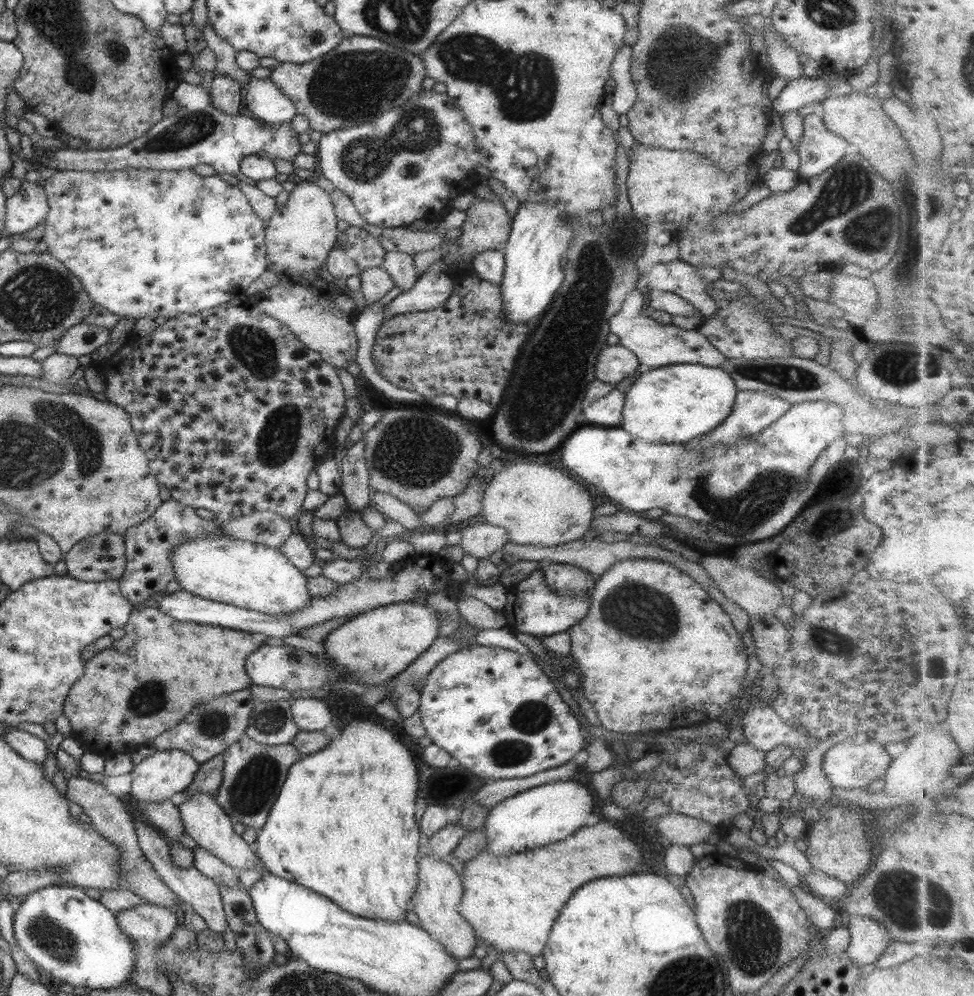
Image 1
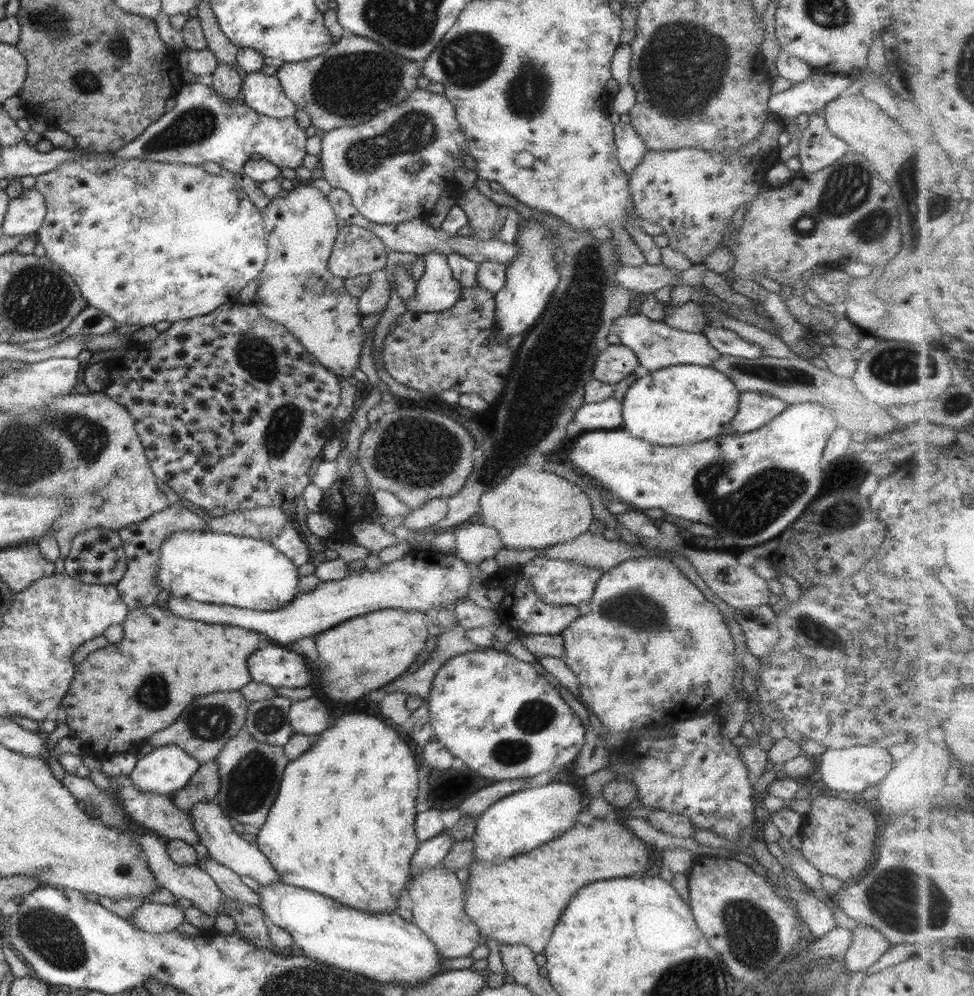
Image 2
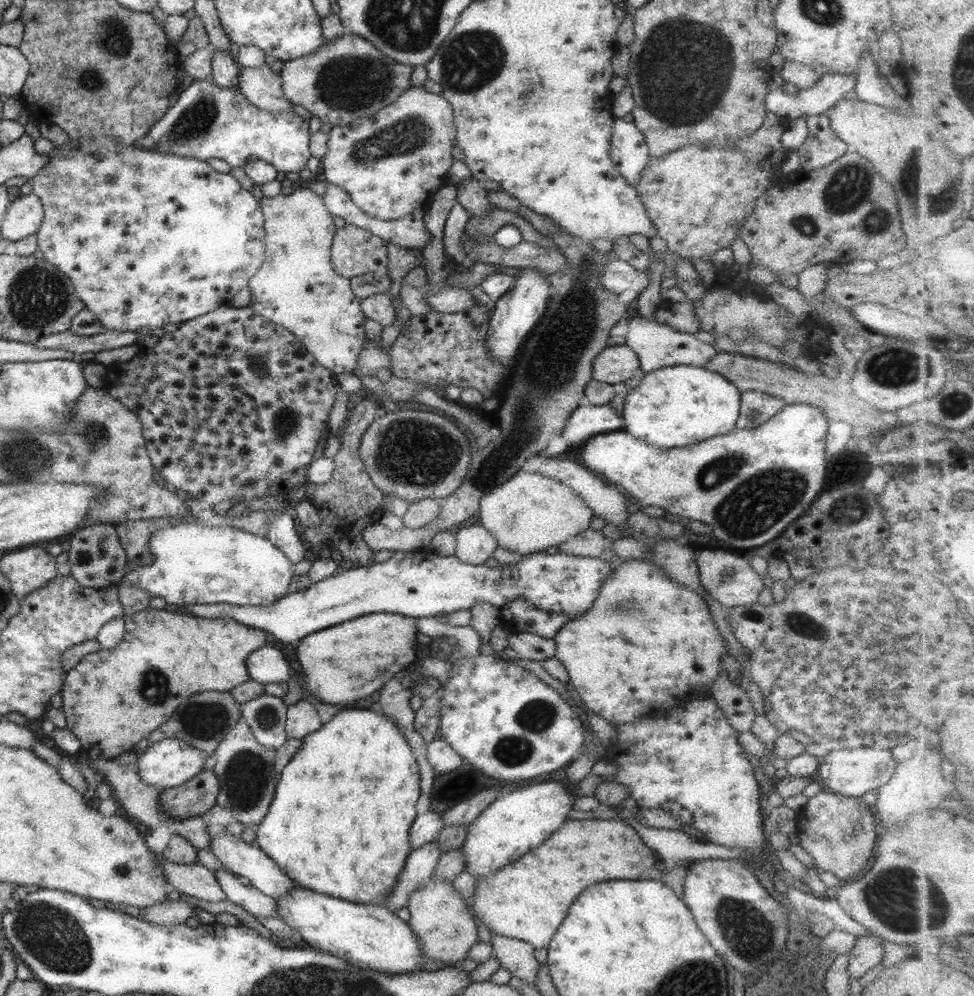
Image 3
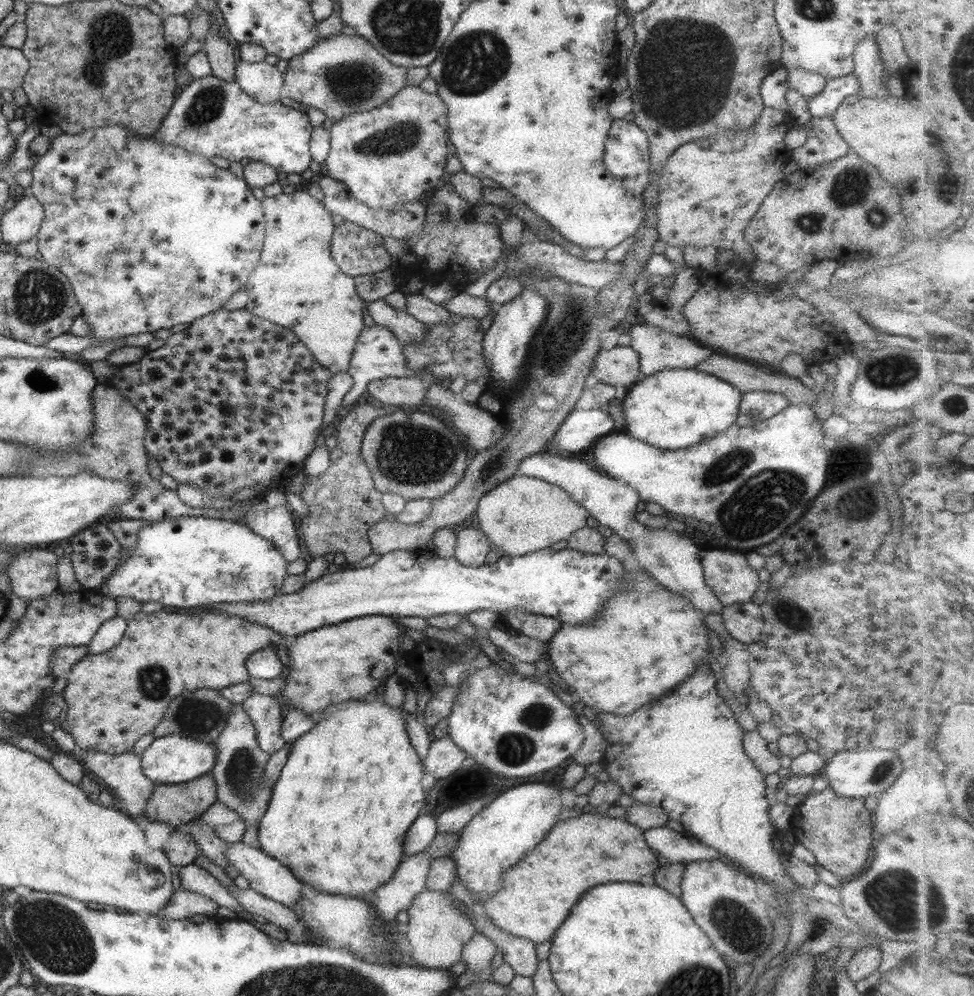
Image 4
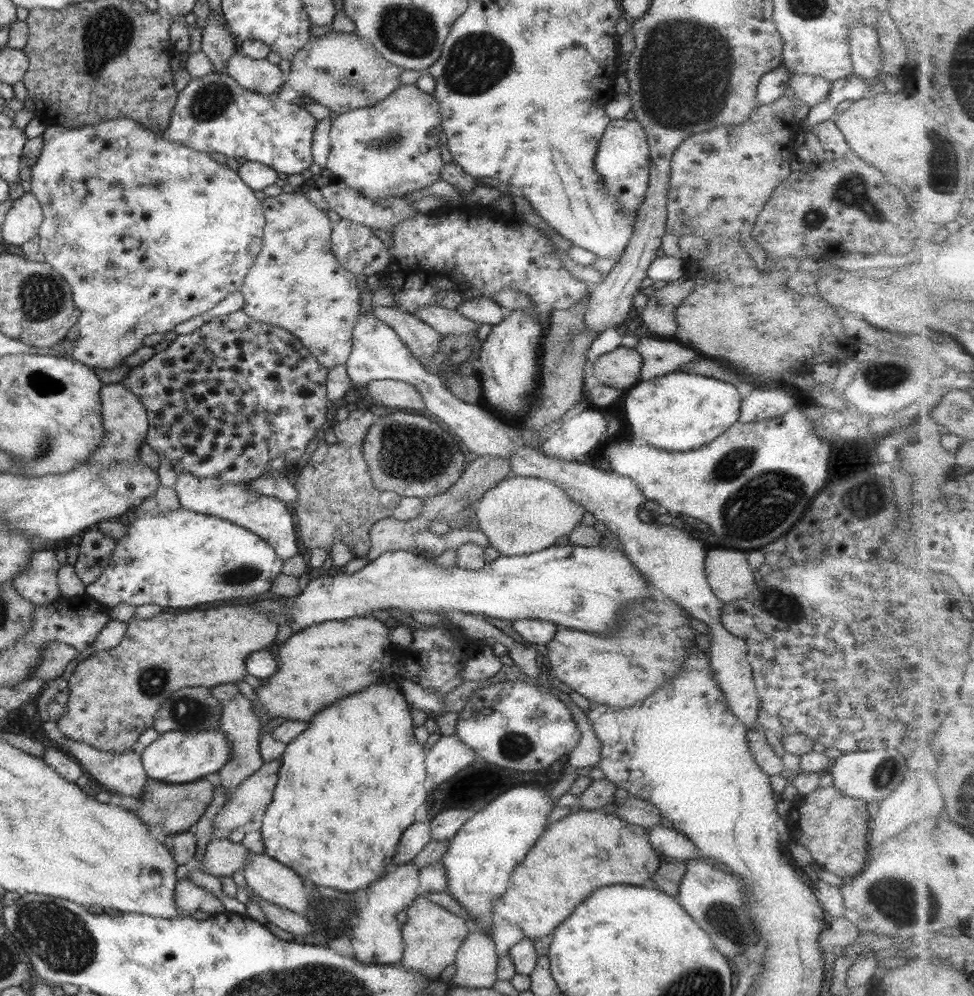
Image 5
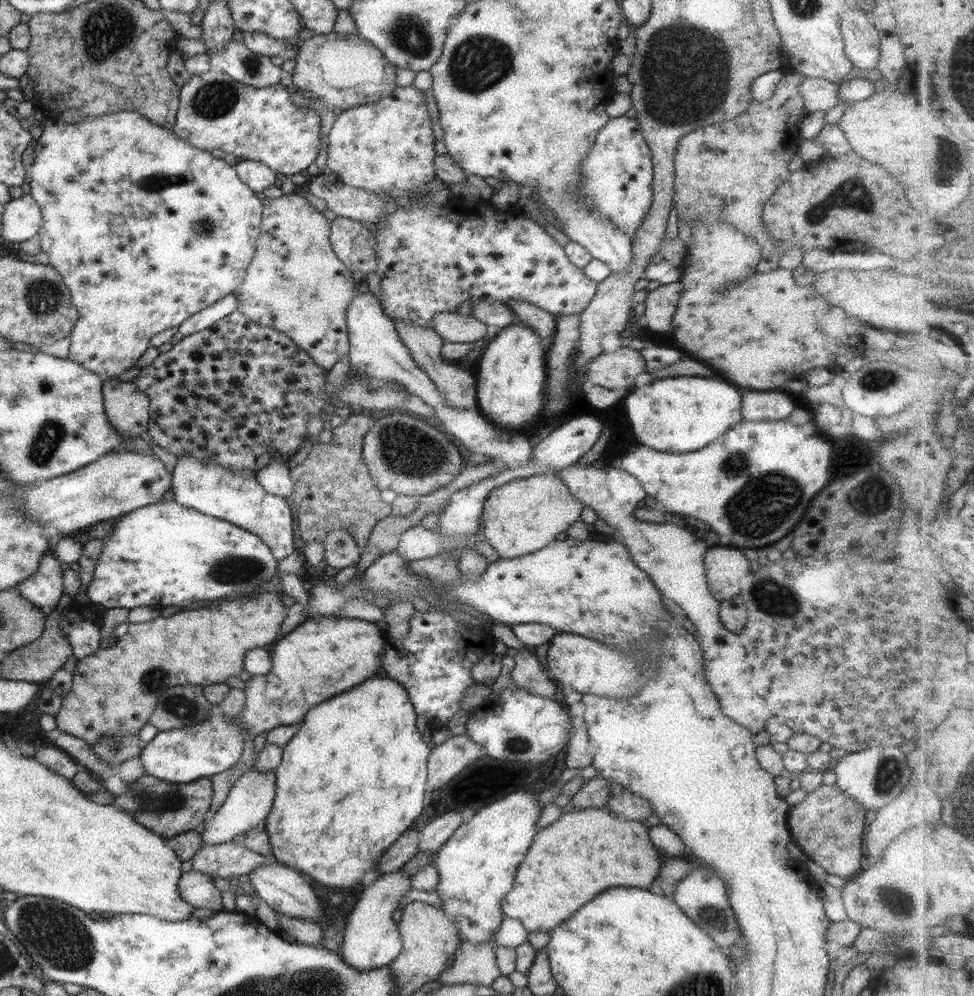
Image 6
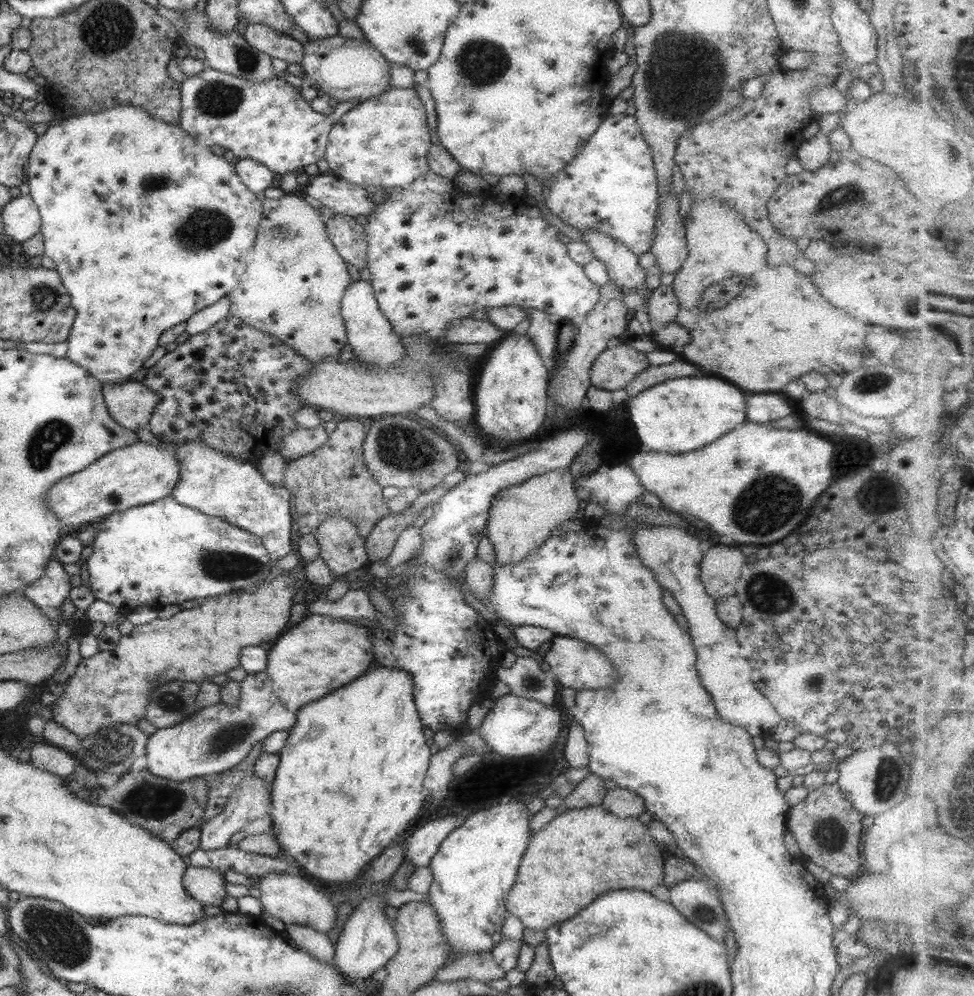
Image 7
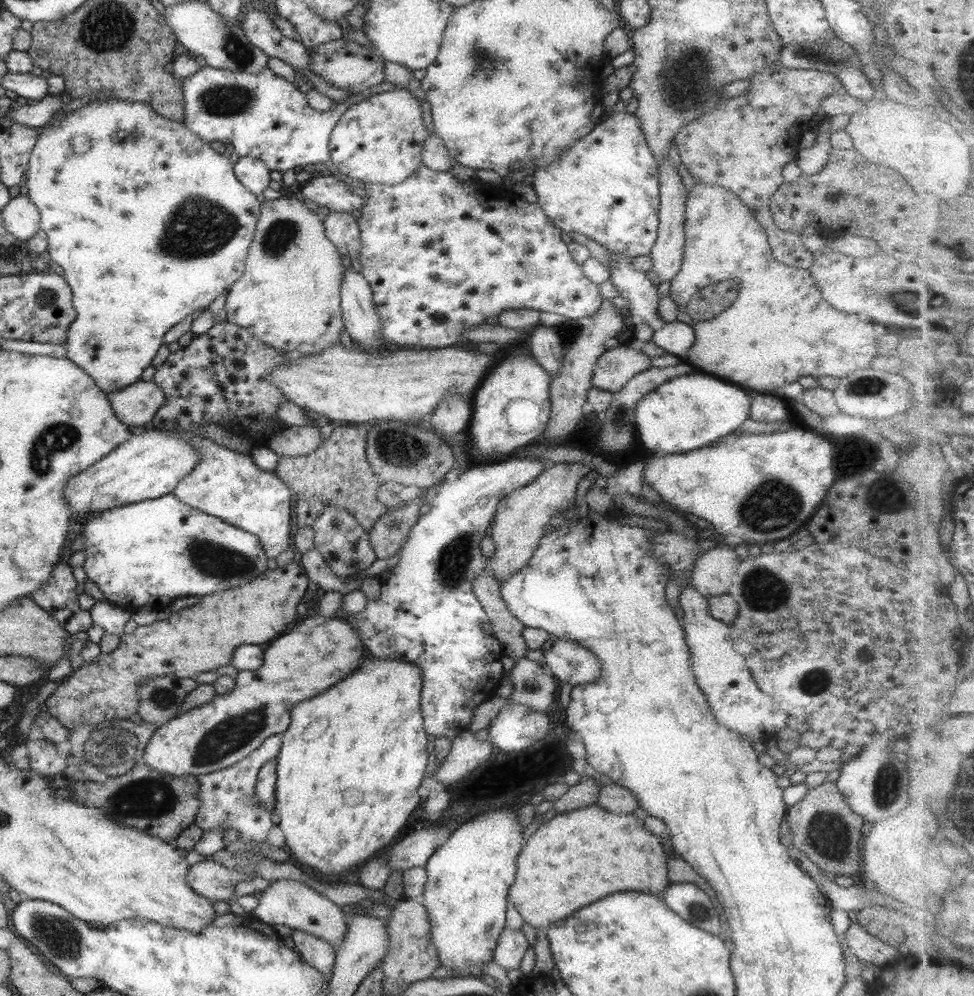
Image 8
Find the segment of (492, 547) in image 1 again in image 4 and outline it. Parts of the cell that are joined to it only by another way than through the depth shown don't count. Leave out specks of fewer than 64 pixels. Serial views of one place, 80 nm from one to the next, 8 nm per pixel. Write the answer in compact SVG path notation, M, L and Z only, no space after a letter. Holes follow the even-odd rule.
M464 528L457 532L454 544L454 557L463 566L481 566L485 554L489 552L489 539L481 529Z

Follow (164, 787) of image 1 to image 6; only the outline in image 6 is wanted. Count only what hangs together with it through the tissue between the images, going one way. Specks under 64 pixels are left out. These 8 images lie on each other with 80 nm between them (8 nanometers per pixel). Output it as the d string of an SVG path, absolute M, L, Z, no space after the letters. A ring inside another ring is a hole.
M317 616L314 618L305 619L301 624L297 625L291 632L287 633L285 636L281 636L277 638L277 644L273 653L270 655L271 659L271 668L270 671L265 676L253 676L250 675L249 679L246 681L246 687L243 692L245 695L244 707L241 709L240 714L238 716L234 716L234 718L230 718L230 720L224 720L224 716L218 709L214 709L212 714L209 715L209 718L202 722L201 724L197 724L195 726L188 726L187 728L175 728L173 730L165 730L165 731L157 731L156 735L149 741L138 754L138 758L140 758L140 762L142 764L142 769L144 772L152 777L158 778L159 780L177 784L187 784L188 782L193 782L198 778L206 778L207 776L211 776L211 774L219 774L219 772L223 772L223 770L227 770L231 765L234 765L241 754L241 749L243 746L243 741L245 737L251 735L253 738L259 734L259 732L267 732L271 730L273 727L277 726L287 726L295 723L301 723L304 719L305 713L314 706L321 704L321 702L325 702L325 700L329 700L329 698L333 698L333 696L337 696L337 694L341 694L341 692L345 692L345 690L349 690L349 688L353 688L353 686L359 686L361 682L365 682L369 680L373 674L382 674L382 656L383 656L383 632L377 629L375 623L367 622L364 620L354 619L354 618L343 618L343 617L335 617L335 616L326 616L323 618L322 616Z

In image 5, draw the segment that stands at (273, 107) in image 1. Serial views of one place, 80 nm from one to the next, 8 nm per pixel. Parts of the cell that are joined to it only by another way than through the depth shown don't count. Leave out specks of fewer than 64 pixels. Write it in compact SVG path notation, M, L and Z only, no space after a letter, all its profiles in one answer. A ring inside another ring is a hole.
M234 52L230 55L226 62L226 68L224 68L223 72L231 78L234 78L235 82L240 84L243 88L250 89L253 92L258 92L259 94L273 94L274 92L278 92L282 83L285 82L281 79L281 71L279 71L276 64L269 63L265 58L247 58L240 52Z

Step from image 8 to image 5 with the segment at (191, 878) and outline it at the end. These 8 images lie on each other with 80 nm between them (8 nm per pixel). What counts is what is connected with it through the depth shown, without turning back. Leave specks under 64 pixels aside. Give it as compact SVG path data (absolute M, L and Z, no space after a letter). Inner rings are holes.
M182 873L174 887L174 903L179 911L179 917L191 916L195 911L204 912L210 916L224 912L220 900L210 892L193 885Z

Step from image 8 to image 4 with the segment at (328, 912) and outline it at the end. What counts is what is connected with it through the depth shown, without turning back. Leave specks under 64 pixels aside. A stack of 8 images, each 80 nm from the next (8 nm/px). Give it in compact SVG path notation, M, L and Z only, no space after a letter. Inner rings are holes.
M241 842L227 843L225 861L229 863L229 866L233 866L239 875L249 882L250 889L273 899L275 902L279 902L282 906L293 908L295 901L301 897L299 892L301 892L302 884L289 873L285 866L281 866L279 862L264 854L260 847L245 846Z

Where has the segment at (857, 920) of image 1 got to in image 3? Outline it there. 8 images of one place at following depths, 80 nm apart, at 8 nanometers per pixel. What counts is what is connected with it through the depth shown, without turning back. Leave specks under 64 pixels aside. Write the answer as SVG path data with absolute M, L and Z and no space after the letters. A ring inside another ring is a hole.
M875 935L860 936L847 953L848 960L846 969L850 979L857 979L867 970L879 964L883 956L881 938Z

